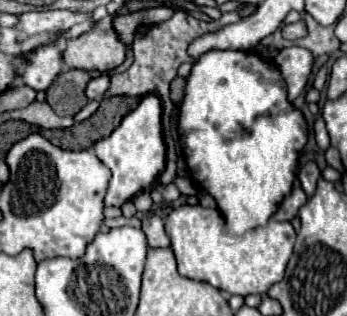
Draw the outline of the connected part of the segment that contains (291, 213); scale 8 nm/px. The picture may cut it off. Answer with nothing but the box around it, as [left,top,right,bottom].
[274,182,308,220]

